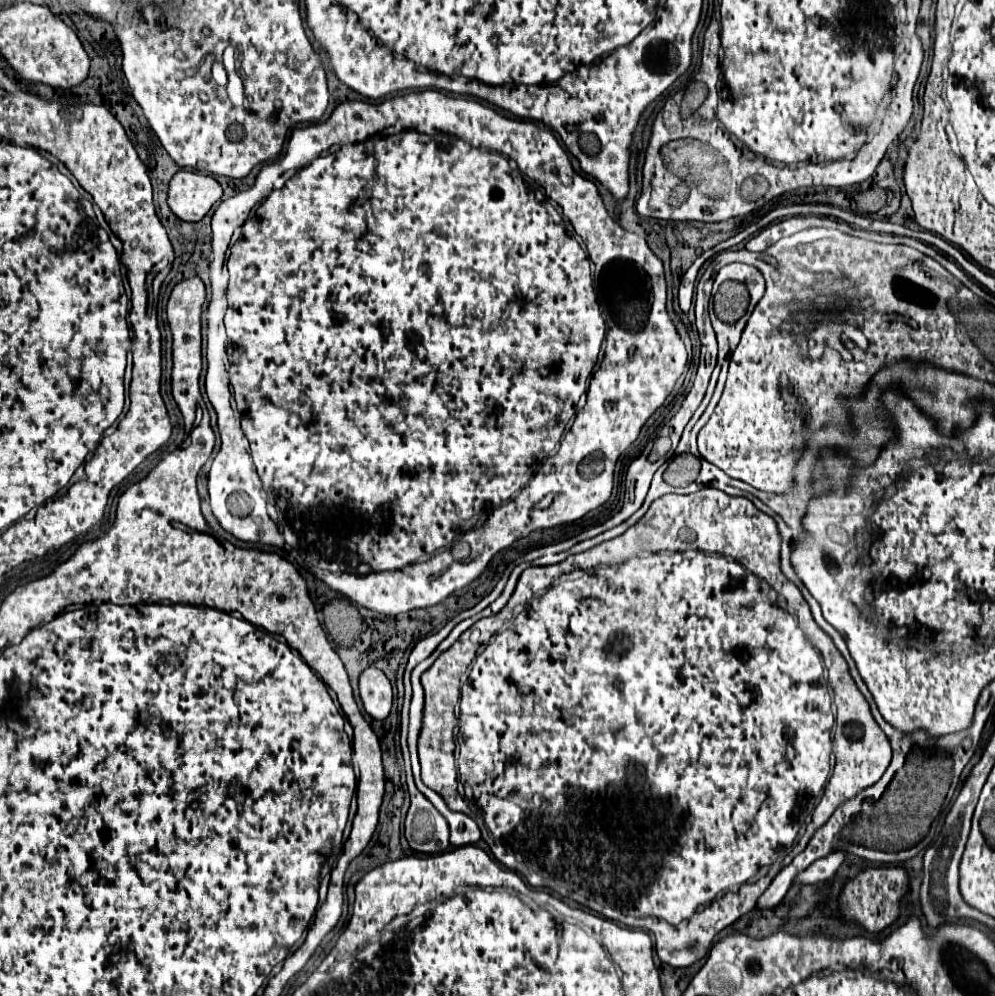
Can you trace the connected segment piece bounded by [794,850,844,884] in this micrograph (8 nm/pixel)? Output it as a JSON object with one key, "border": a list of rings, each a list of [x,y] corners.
{"border":[[[834,850],[832,854],[812,862],[812,866],[804,870],[804,874],[798,874],[798,880],[794,880],[794,884],[814,884],[828,880],[836,874],[842,862],[844,862],[844,850]]]}

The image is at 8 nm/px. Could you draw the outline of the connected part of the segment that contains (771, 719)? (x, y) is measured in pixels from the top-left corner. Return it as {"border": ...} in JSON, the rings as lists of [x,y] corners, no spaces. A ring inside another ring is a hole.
{"border":[[[706,486],[706,488],[702,488],[702,490],[698,490],[698,492],[694,492],[694,494],[688,494],[688,496],[680,496],[680,494],[666,494],[666,496],[662,496],[662,498],[658,498],[658,500],[654,500],[654,502],[652,502],[652,504],[650,504],[650,508],[648,508],[648,512],[646,512],[646,514],[644,514],[644,516],[642,516],[642,518],[640,518],[640,520],[638,520],[638,522],[636,522],[636,524],[634,524],[634,526],[630,526],[630,528],[628,528],[628,530],[626,530],[626,532],[624,532],[624,534],[620,534],[620,536],[616,536],[616,538],[612,538],[612,540],[608,540],[608,542],[602,542],[602,544],[598,544],[598,546],[594,546],[594,548],[590,548],[590,550],[586,550],[586,552],[582,552],[582,554],[574,554],[574,556],[568,556],[568,558],[566,558],[566,560],[564,560],[564,562],[560,562],[560,564],[554,564],[554,566],[531,566],[531,567],[528,567],[528,568],[526,568],[526,570],[524,570],[524,572],[522,572],[522,576],[520,576],[520,580],[518,580],[518,584],[516,584],[516,590],[514,590],[514,594],[512,594],[512,598],[510,598],[510,600],[508,600],[508,604],[506,604],[506,606],[504,606],[504,608],[502,608],[502,612],[498,612],[498,614],[495,614],[495,615],[492,615],[492,616],[490,616],[490,617],[486,617],[486,618],[483,618],[483,619],[481,619],[481,620],[479,620],[479,621],[478,621],[478,622],[476,622],[476,624],[474,624],[474,626],[472,626],[472,628],[468,628],[468,630],[466,630],[466,632],[464,632],[464,634],[462,634],[462,635],[461,635],[461,636],[460,636],[460,637],[459,637],[459,638],[458,638],[458,642],[454,642],[454,646],[450,646],[450,650],[446,650],[446,654],[440,654],[440,656],[438,656],[438,658],[436,658],[436,662],[434,662],[434,664],[432,664],[432,668],[430,668],[430,670],[426,670],[426,674],[422,674],[422,686],[424,686],[424,692],[426,692],[426,704],[424,704],[424,726],[422,726],[422,732],[420,732],[420,738],[418,738],[418,754],[420,754],[420,764],[422,764],[422,782],[424,782],[424,784],[426,784],[426,786],[428,786],[428,788],[432,788],[432,790],[436,790],[436,792],[438,792],[438,794],[440,794],[440,796],[442,796],[442,798],[444,798],[444,800],[446,800],[446,804],[448,804],[448,806],[450,806],[450,808],[452,808],[452,810],[458,810],[458,812],[464,812],[464,814],[470,814],[470,808],[468,808],[468,804],[466,804],[466,802],[464,802],[464,798],[462,798],[462,796],[460,796],[460,794],[458,794],[458,790],[456,790],[456,786],[458,786],[458,780],[459,780],[459,781],[460,781],[460,782],[461,782],[461,783],[462,783],[462,784],[463,784],[463,785],[464,785],[464,792],[466,792],[466,798],[468,798],[468,800],[470,800],[470,802],[472,802],[472,804],[476,804],[476,806],[482,806],[482,810],[480,810],[480,814],[482,814],[482,820],[484,820],[484,826],[486,826],[486,828],[488,828],[488,832],[492,832],[492,842],[494,842],[494,846],[492,846],[492,848],[494,848],[494,856],[496,856],[496,860],[498,860],[498,862],[502,862],[502,864],[504,864],[504,866],[506,866],[506,868],[510,868],[510,870],[516,870],[516,872],[520,872],[520,874],[522,874],[522,876],[526,876],[526,878],[528,878],[528,884],[530,884],[530,878],[532,878],[532,874],[538,874],[538,876],[540,876],[540,878],[542,878],[542,884],[540,884],[540,886],[546,886],[546,888],[550,888],[550,890],[552,890],[552,892],[556,892],[556,894],[558,894],[558,896],[562,896],[562,898],[570,898],[570,900],[574,900],[574,902],[578,902],[578,904],[582,904],[582,906],[586,906],[586,908],[590,908],[590,910],[592,910],[592,912],[598,912],[598,914],[602,914],[602,916],[606,916],[606,918],[610,918],[610,914],[612,914],[612,912],[622,912],[622,914],[626,914],[626,916],[654,916],[654,918],[658,918],[658,920],[660,920],[660,923],[659,923],[659,928],[657,928],[657,929],[654,929],[654,930],[651,930],[651,933],[652,933],[652,935],[653,935],[653,937],[654,937],[654,943],[655,943],[655,950],[656,950],[656,953],[657,953],[657,955],[658,955],[658,958],[660,958],[660,960],[662,960],[662,962],[666,962],[666,964],[670,964],[670,966],[674,966],[674,968],[686,968],[686,966],[690,966],[690,964],[694,964],[694,962],[698,962],[698,960],[702,960],[702,958],[704,958],[704,956],[706,956],[706,954],[708,954],[708,952],[710,952],[710,946],[712,946],[712,942],[714,942],[714,939],[715,939],[715,937],[716,937],[716,935],[717,935],[717,934],[718,934],[718,932],[720,932],[720,930],[722,930],[722,928],[726,928],[726,926],[730,926],[730,924],[732,924],[732,922],[736,922],[736,920],[738,920],[738,918],[740,918],[740,916],[744,916],[744,914],[746,914],[746,912],[750,912],[750,910],[752,910],[752,908],[754,908],[754,906],[756,906],[756,902],[758,902],[758,898],[760,898],[760,896],[762,896],[762,892],[764,892],[764,890],[766,890],[766,888],[768,888],[768,884],[770,884],[770,882],[772,882],[772,878],[774,878],[774,876],[776,876],[776,874],[778,874],[778,872],[780,872],[780,868],[782,868],[782,866],[784,866],[784,864],[782,864],[782,862],[786,862],[786,858],[788,858],[788,860],[790,860],[790,850],[792,850],[792,858],[794,858],[794,854],[798,854],[798,852],[802,852],[802,850],[804,850],[804,846],[806,846],[806,844],[808,844],[808,840],[810,840],[810,838],[812,838],[812,834],[814,834],[814,830],[818,830],[818,828],[820,828],[820,826],[822,826],[822,824],[824,824],[824,822],[826,822],[826,820],[828,820],[828,818],[830,818],[830,814],[832,814],[832,812],[834,812],[834,808],[836,808],[836,806],[838,806],[838,804],[840,804],[840,802],[842,802],[842,800],[846,800],[846,798],[850,798],[850,796],[854,796],[854,794],[856,794],[856,792],[858,792],[858,790],[864,790],[864,788],[866,788],[866,786],[872,786],[872,784],[874,784],[874,782],[878,782],[878,780],[880,780],[880,776],[882,776],[882,774],[884,774],[884,770],[886,770],[886,766],[888,766],[888,764],[890,764],[890,758],[892,758],[892,748],[890,748],[890,742],[888,742],[888,738],[886,738],[886,734],[884,734],[884,732],[882,732],[882,730],[880,730],[880,726],[878,726],[878,724],[876,724],[876,722],[874,722],[874,718],[872,718],[872,714],[870,714],[870,706],[868,706],[868,702],[866,702],[866,700],[864,700],[864,696],[862,696],[862,694],[860,694],[860,692],[858,692],[858,688],[856,688],[856,684],[854,684],[854,680],[852,680],[852,678],[850,678],[850,674],[848,674],[848,664],[846,664],[846,660],[844,660],[844,658],[842,658],[842,654],[840,654],[840,652],[838,652],[838,648],[836,648],[836,646],[834,646],[834,642],[832,642],[832,638],[830,638],[830,636],[826,636],[826,634],[824,634],[824,632],[822,632],[822,630],[820,630],[820,628],[818,628],[818,624],[816,624],[816,622],[814,622],[814,618],[812,618],[812,614],[810,614],[810,608],[808,608],[808,604],[806,604],[806,600],[804,600],[804,598],[802,598],[802,594],[800,594],[800,590],[798,590],[798,588],[796,588],[796,586],[794,586],[794,584],[792,584],[792,582],[786,582],[786,578],[784,578],[784,576],[782,576],[782,574],[780,574],[780,534],[778,534],[778,530],[776,530],[776,526],[774,526],[774,520],[770,520],[770,518],[768,518],[768,514],[762,514],[762,512],[760,512],[760,510],[758,510],[758,508],[756,508],[756,506],[754,506],[754,504],[752,504],[752,502],[750,502],[750,500],[748,500],[748,498],[738,498],[738,496],[728,496],[728,494],[724,494],[724,492],[720,492],[720,490],[716,490],[716,488],[710,488],[710,486]],[[455,729],[457,729],[457,732],[458,732],[458,733],[457,733],[457,735],[456,735],[456,740],[457,740],[457,744],[458,744],[458,746],[459,746],[459,751],[460,751],[460,752],[459,752],[459,758],[458,758],[458,762],[457,762],[457,764],[458,764],[458,771],[459,771],[459,772],[460,772],[460,773],[459,773],[459,778],[458,778],[458,780],[456,780],[456,778],[457,778],[457,777],[458,777],[458,775],[457,775],[457,769],[456,769],[456,764],[454,764],[454,750],[455,750],[455,748],[456,748],[456,743],[455,743],[455,739],[454,739],[454,736],[452,736],[452,730],[455,730]],[[693,936],[706,936],[706,942],[700,942],[700,940],[694,940],[694,938],[693,938]]]}

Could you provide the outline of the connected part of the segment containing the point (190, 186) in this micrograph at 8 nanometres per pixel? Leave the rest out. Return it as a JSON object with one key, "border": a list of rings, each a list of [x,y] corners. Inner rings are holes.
{"border":[[[180,170],[170,180],[168,206],[180,220],[198,222],[220,200],[220,196],[222,188],[212,176]]]}

